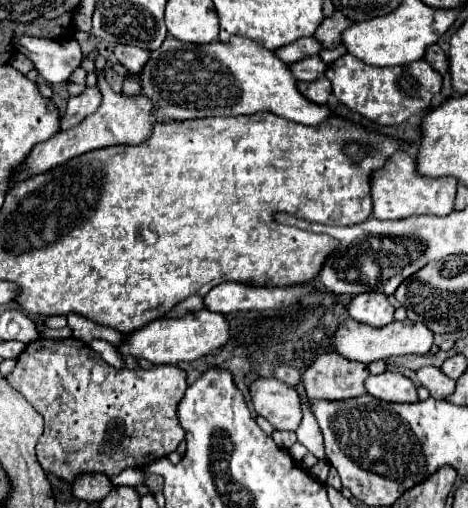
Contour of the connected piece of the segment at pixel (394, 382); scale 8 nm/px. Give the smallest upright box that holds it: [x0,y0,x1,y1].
[366,371,418,403]

